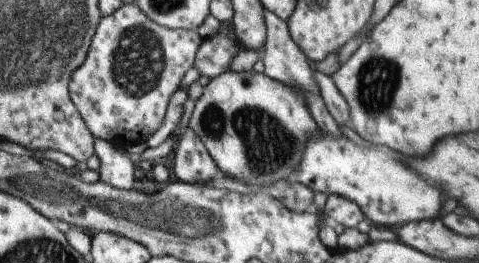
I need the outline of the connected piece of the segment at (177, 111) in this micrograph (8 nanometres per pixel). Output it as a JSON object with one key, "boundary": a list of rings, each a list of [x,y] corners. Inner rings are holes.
{"boundary":[[[178,86],[170,95],[162,124],[144,139],[144,142],[148,147],[155,148],[162,144],[174,128],[178,126],[178,122],[180,122],[183,114],[183,104],[188,97],[188,92],[186,91],[187,90]]]}

